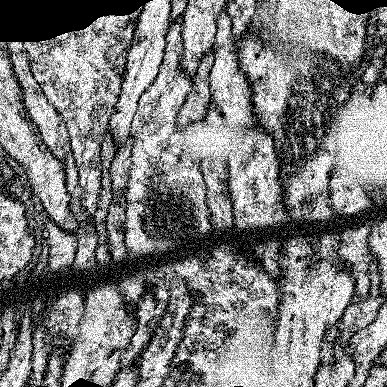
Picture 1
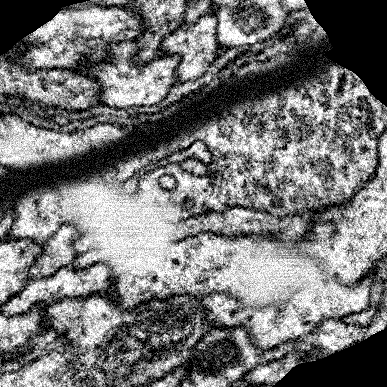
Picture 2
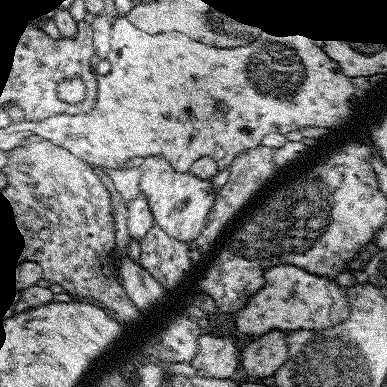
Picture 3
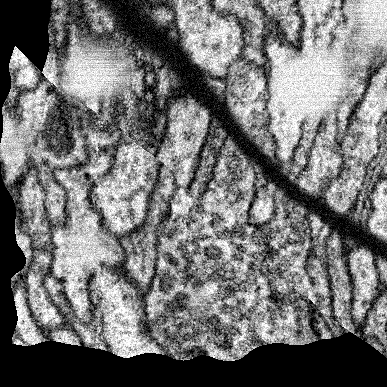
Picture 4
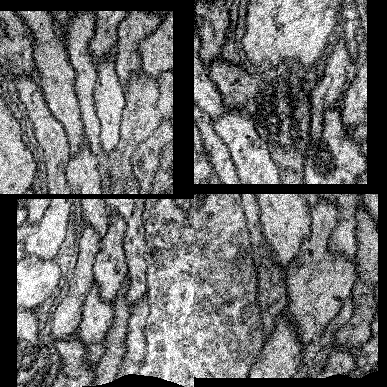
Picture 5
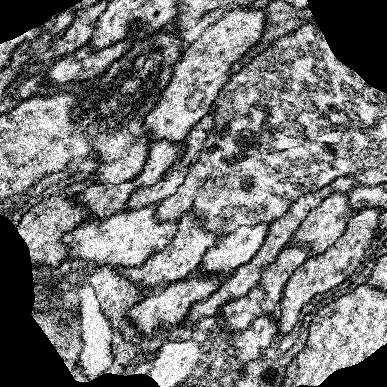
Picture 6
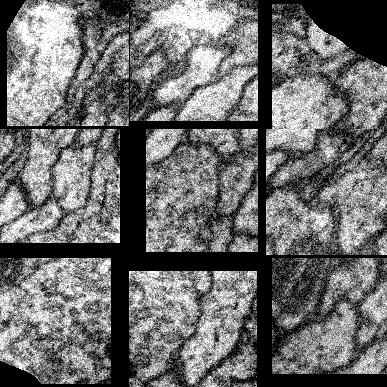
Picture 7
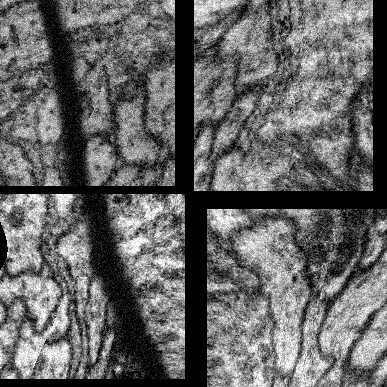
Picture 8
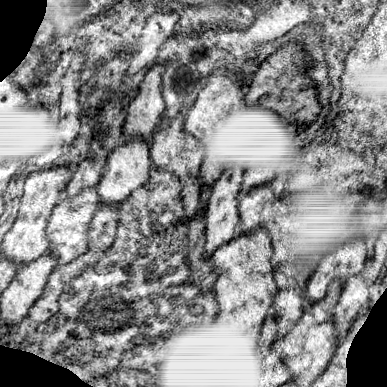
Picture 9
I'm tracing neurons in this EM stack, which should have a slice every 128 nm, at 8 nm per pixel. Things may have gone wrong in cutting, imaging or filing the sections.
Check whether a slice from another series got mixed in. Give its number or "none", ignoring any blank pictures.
3

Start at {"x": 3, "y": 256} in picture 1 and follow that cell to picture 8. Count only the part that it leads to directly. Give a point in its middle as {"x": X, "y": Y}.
{"x": 40, "y": 291}

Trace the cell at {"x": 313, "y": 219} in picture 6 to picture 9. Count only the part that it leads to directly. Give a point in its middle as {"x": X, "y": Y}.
{"x": 66, "y": 229}

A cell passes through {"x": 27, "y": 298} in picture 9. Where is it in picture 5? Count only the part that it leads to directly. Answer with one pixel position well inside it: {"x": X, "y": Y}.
{"x": 111, "y": 266}

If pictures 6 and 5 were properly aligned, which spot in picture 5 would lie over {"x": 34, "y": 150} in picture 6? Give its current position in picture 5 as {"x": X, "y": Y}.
{"x": 281, "y": 37}

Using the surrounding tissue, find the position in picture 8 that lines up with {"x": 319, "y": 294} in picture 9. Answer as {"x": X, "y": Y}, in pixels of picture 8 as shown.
{"x": 358, "y": 280}

